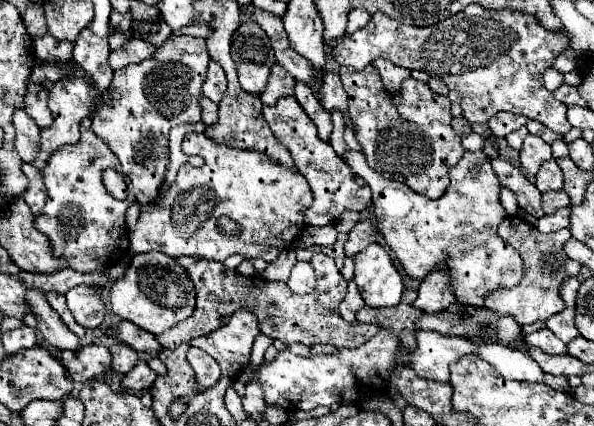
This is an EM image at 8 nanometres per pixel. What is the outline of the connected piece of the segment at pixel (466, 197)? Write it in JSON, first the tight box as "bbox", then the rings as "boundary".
{"bbox":[346,149,522,305],"boundary":[[[348,149],[346,165],[370,185],[378,229],[410,277],[422,279],[436,263],[444,263],[452,273],[456,299],[470,305],[482,305],[484,297],[496,287],[520,283],[522,257],[498,235],[498,225],[506,211],[500,203],[500,183],[492,171],[490,157],[482,149],[462,155],[460,163],[450,171],[448,191],[436,201],[414,193],[400,181],[374,173],[362,151]]]}

